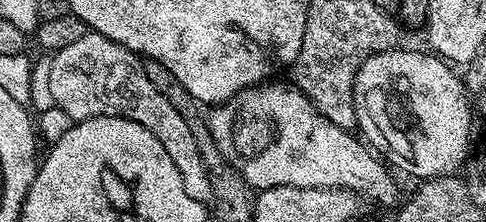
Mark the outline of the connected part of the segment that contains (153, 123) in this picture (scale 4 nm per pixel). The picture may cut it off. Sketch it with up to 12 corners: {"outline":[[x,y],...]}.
{"outline":[[89,31],[51,57],[46,91],[73,122],[121,117],[211,202],[194,131],[137,54]]}

